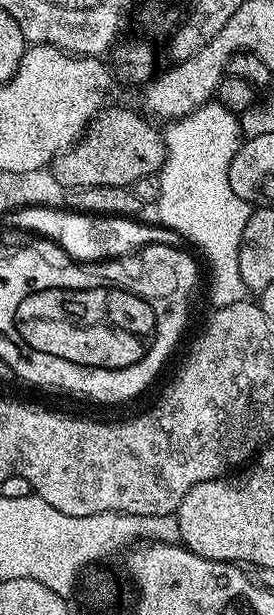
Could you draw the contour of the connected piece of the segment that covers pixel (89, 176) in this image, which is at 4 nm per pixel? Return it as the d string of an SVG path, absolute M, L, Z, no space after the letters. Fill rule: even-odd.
M111 106L102 109L89 123L84 134L65 153L53 159L51 171L59 184L68 191L101 185L132 187L134 182L143 180L143 176L157 174L165 162L165 140L162 131L156 130L152 126L154 123L140 113L137 115L133 110Z

